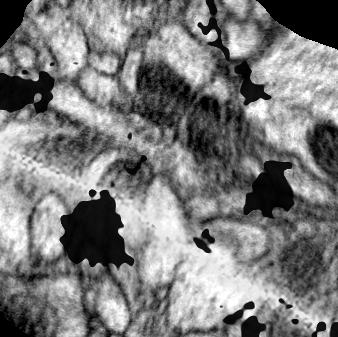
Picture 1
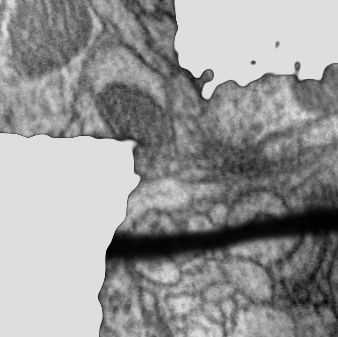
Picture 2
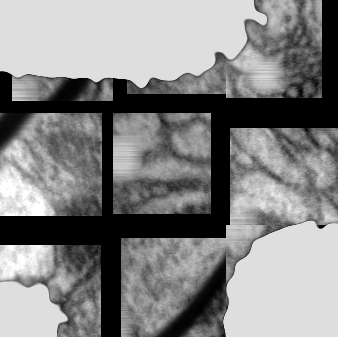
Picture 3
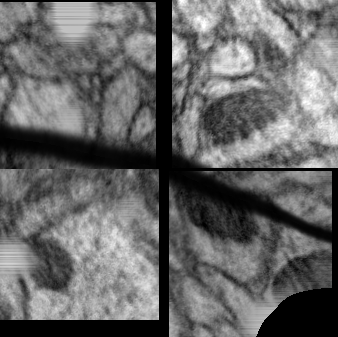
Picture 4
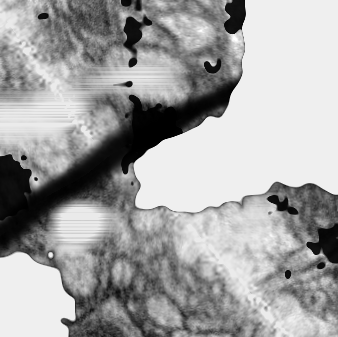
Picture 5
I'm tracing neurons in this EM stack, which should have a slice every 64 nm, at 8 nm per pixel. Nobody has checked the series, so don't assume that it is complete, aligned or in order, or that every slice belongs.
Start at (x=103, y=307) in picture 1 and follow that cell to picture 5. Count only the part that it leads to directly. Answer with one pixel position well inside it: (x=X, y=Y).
(x=159, y=308)

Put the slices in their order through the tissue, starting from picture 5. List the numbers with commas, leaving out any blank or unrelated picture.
5, 1, 3, 4, 2

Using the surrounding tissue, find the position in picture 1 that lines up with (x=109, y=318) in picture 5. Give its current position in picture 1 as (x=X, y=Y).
(x=61, y=294)

